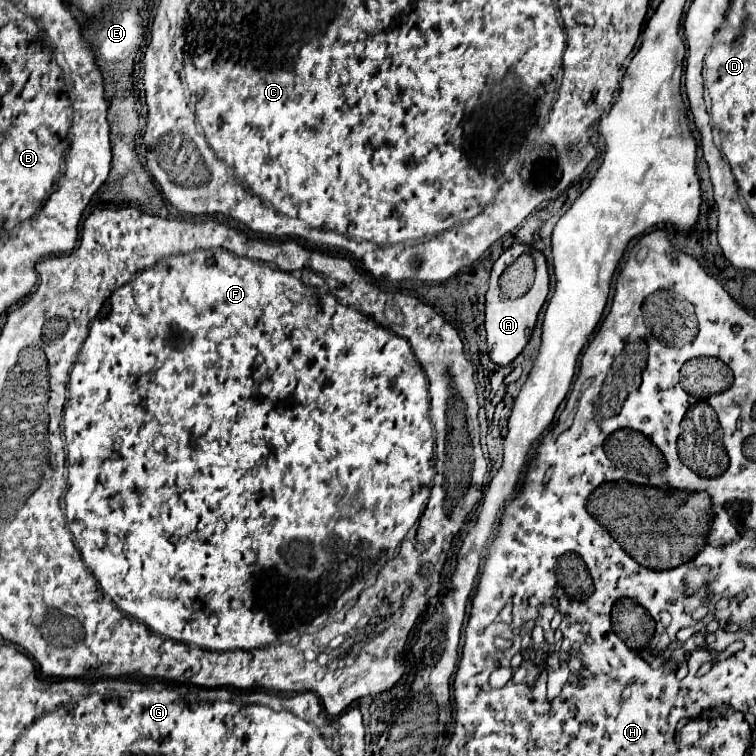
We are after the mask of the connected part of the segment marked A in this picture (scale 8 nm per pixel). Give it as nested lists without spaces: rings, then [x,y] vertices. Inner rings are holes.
[[[512,247],[510,249],[514,259],[518,259],[522,253],[530,251],[530,257],[534,259],[534,265],[536,265],[536,279],[534,279],[534,285],[532,289],[524,295],[524,297],[518,297],[518,299],[506,299],[502,301],[502,305],[488,305],[488,295],[486,295],[486,319],[484,319],[484,327],[486,327],[486,337],[488,337],[488,355],[490,359],[498,365],[498,367],[506,367],[510,365],[518,355],[520,351],[526,347],[528,339],[530,339],[530,333],[536,325],[536,319],[538,319],[538,313],[546,301],[546,295],[548,295],[548,267],[546,267],[546,259],[540,251],[534,251],[534,249],[526,249],[526,247]]]

